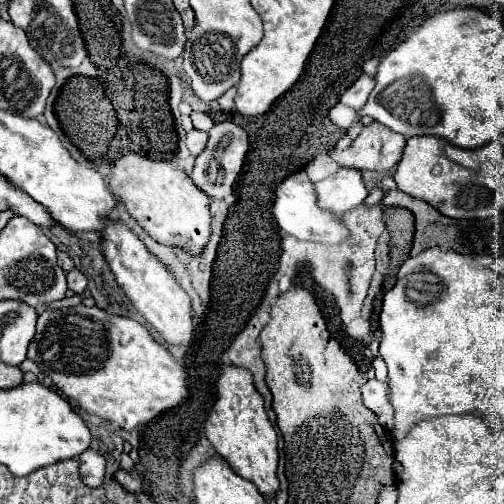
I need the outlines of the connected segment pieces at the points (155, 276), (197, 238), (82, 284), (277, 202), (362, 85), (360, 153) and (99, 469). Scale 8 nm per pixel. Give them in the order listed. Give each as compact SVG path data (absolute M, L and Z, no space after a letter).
M111 220L103 234L103 254L111 268L111 272L117 278L117 284L125 290L133 306L145 316L149 324L155 326L155 330L171 344L179 348L189 348L193 340L193 308L191 298L187 292L177 284L177 280L167 272L167 268L145 248L145 244L133 234L125 224Z
M125 154L113 162L111 192L121 198L129 214L161 244L175 244L191 254L203 252L211 234L209 198L197 192L183 170L177 170L173 162L149 160L139 154Z
M73 268L71 272L67 272L67 286L69 286L69 290L73 290L75 294L81 294L81 292L87 288L87 278L85 278L77 268Z
M305 172L291 174L289 178L285 178L283 182L277 184L275 200L273 200L273 218L283 232L287 232L289 236L295 236L299 240L339 244L349 234L347 228L339 222L337 216L317 208L317 198L313 196L313 184L311 184L311 180L307 178Z
M361 74L359 80L341 94L339 102L345 104L345 106L351 106L355 110L361 110L365 106L367 98L369 98L373 86L375 86L375 78L373 76L367 76L367 74Z
M371 122L369 126L363 126L351 148L333 150L329 154L341 166L393 174L397 162L401 160L405 142L405 136L393 132L379 122Z
M85 450L79 456L79 476L81 476L81 480L87 486L97 488L97 486L103 484L103 474L105 474L105 458L95 450Z

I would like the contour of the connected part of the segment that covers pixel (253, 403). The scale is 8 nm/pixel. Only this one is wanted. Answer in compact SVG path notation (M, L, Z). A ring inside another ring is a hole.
M223 366L223 372L217 380L217 398L219 400L205 422L205 434L209 442L239 476L253 482L265 498L275 498L279 490L277 432L265 412L263 396L253 386L251 372L239 366Z

